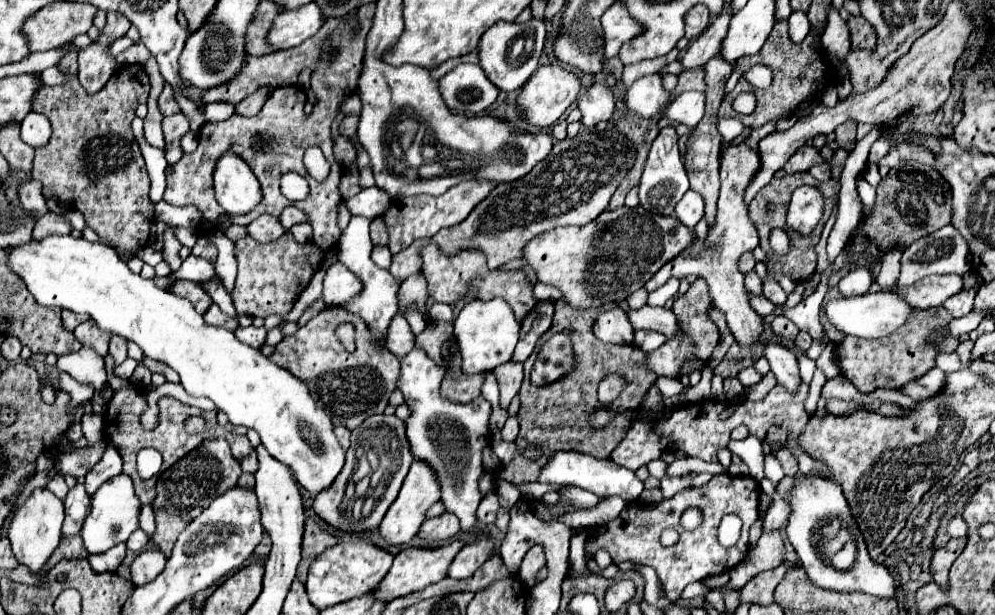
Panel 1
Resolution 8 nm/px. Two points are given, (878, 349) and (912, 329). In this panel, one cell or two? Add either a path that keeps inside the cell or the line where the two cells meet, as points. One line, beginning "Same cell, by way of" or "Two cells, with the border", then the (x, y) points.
Same cell, by way of (894, 338)

